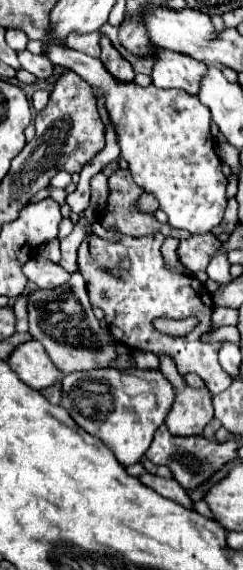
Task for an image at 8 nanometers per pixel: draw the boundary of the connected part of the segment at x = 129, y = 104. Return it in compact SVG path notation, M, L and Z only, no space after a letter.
M49 47L49 59L53 65L69 67L89 85L105 91L107 109L119 135L121 157L129 161L135 183L157 197L171 227L189 233L207 233L221 223L227 207L227 177L213 147L209 131L211 113L195 95L181 89L161 91L153 85L143 89L135 83L119 83L99 59L69 47Z

